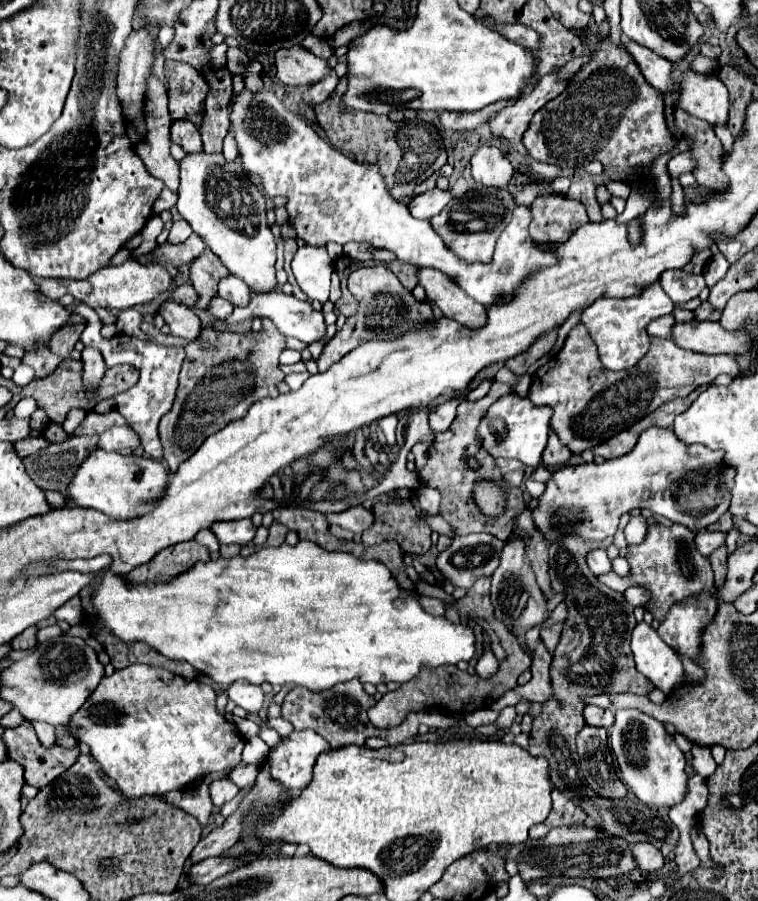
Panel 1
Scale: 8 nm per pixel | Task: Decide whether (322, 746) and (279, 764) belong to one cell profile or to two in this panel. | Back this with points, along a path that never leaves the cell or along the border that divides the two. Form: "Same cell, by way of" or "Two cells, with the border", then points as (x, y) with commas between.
Same cell, by way of (281, 752)

